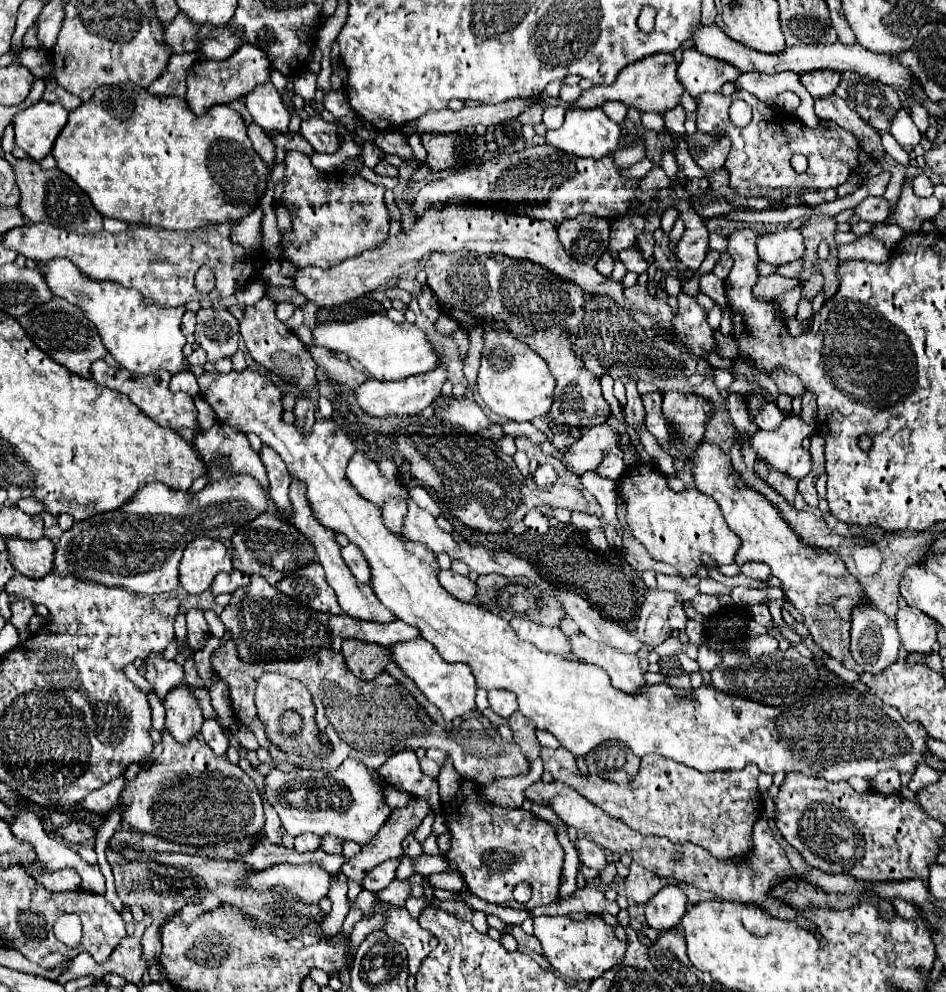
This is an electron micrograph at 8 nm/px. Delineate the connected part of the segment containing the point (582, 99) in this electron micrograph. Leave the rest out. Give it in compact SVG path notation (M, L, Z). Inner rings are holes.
M654 53L648 55L636 63L632 63L630 67L624 67L616 81L612 85L594 85L588 91L582 91L582 95L578 97L578 101L574 103L564 103L560 97L548 97L546 93L540 95L540 103L550 107L550 105L560 105L564 109L594 109L594 107L602 107L606 101L620 101L628 107L634 107L638 111L654 111L654 113L666 113L674 107L680 105L680 97L682 97L682 85L676 79L676 69L678 63L674 59L672 53Z

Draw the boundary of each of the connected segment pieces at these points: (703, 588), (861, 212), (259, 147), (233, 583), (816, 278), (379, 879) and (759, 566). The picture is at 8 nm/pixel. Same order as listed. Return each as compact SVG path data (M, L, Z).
M711 578L701 579L698 584L698 588L701 593L711 594L715 596L730 595L731 592L730 588Z
M866 197L858 207L856 207L856 215L862 221L870 221L870 223L882 223L888 219L892 211L892 203L886 201L884 197Z
M254 123L248 125L248 137L250 137L256 153L258 153L270 167L274 167L274 165L276 165L276 161L274 161L274 157L276 157L276 147L274 147L272 139L270 139L258 125L254 125Z
M230 571L230 573L220 573L216 579L214 579L214 583L212 583L212 587L210 587L210 591L214 593L214 595L220 595L220 593L234 593L238 587L244 587L244 585L248 585L250 583L250 577L244 573L244 571Z
M816 271L816 273L812 273L812 277L804 283L804 287L802 287L802 299L808 299L808 301L814 301L814 297L822 291L822 275Z
M388 859L386 863L380 863L378 867L374 867L374 871L366 873L362 887L372 893L382 891L382 887L388 887L390 881L396 877L398 865L400 865L400 859Z
M748 561L742 565L742 573L756 579L756 581L768 581L770 567L766 567L764 563L758 563L758 561Z

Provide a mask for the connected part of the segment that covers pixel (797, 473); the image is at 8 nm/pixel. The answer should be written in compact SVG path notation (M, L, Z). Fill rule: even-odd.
M796 415L784 419L772 431L756 431L750 439L756 455L774 469L790 477L806 477L812 471L810 451L802 447L802 439L814 433L814 425L806 425Z

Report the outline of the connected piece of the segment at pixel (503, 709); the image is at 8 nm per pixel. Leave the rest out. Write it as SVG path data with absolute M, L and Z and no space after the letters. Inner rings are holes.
M502 689L488 691L488 701L490 701L490 709L500 717L510 717L518 709L516 695L510 691L502 691Z

